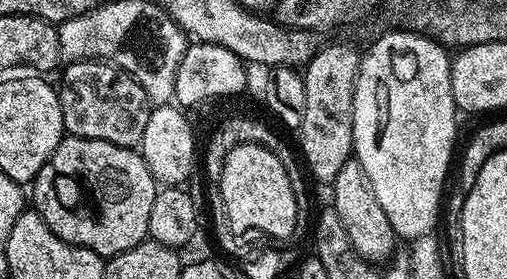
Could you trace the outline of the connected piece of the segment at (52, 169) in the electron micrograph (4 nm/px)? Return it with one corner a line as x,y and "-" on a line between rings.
66,136
58,148
54,148
46,165
36,173
30,189
31,201
32,198
36,201
36,213
42,216
42,220
46,220
46,224
58,237
75,246
90,248
99,258
111,260
115,254
133,250
148,238
150,208
156,199
158,183
144,163
143,154
135,149
110,144
106,140

